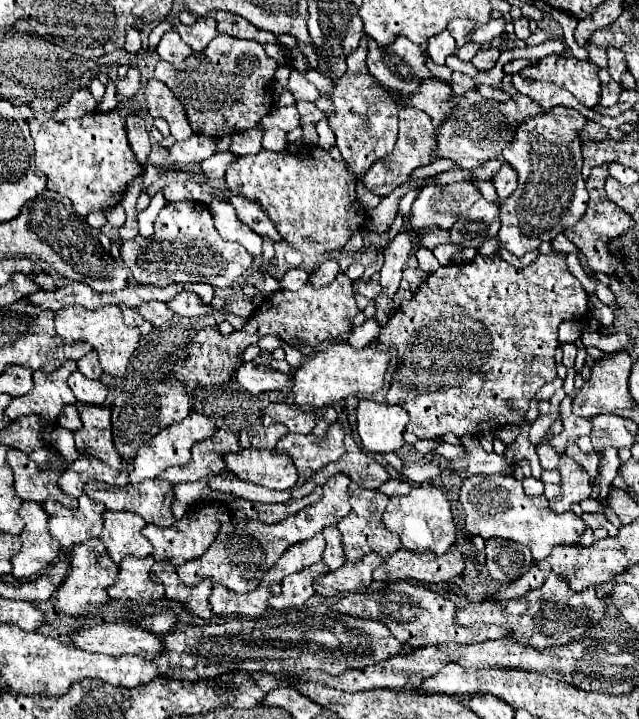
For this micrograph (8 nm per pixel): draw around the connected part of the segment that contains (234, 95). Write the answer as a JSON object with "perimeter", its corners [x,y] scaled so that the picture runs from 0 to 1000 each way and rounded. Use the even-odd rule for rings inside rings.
{"perimeter":[[[341,47],[313,75],[300,72],[297,81],[282,86],[282,92],[247,83],[241,106],[254,111],[285,142],[307,186],[347,192],[354,186],[404,175],[426,152],[429,122],[424,115],[432,95],[435,86],[419,81],[413,64],[404,58]]]}

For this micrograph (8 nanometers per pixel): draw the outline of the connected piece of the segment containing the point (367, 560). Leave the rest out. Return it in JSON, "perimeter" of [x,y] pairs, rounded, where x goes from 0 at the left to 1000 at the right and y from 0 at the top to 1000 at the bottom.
{"perimeter":[[[582,768],[563,782],[541,782],[532,793],[498,801],[491,821],[501,829],[532,829],[541,823],[570,823],[582,812],[582,796],[598,784],[598,776]]]}

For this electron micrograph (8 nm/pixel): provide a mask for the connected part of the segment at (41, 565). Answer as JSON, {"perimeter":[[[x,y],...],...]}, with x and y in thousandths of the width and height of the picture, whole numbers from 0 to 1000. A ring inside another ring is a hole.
{"perimeter":[[[34,698],[31,718],[41,726],[34,737],[34,762],[19,776],[19,798],[47,804],[69,796],[94,773],[94,754],[75,743],[75,712],[63,698]]]}

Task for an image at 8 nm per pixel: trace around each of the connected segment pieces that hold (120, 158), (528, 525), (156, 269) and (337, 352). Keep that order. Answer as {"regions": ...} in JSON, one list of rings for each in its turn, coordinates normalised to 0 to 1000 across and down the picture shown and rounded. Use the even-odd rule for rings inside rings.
{"regions":[[[[97,136],[50,139],[47,142],[47,153],[53,161],[44,167],[44,175],[47,175],[50,195],[53,195],[53,209],[56,209],[56,234],[75,245],[75,261],[78,264],[94,267],[97,273],[113,278],[122,298],[135,300],[144,292],[175,289],[178,284],[185,284],[191,278],[191,270],[194,270],[197,259],[207,253],[207,248],[213,248],[222,239],[219,228],[213,225],[213,220],[210,220],[210,214],[197,197],[197,181],[194,181],[194,164],[200,159],[216,159],[219,142],[207,139],[200,145],[185,145],[185,150],[178,150],[175,156],[147,157],[119,167],[91,170],[81,164],[81,159],[94,147],[100,147]]],[[[742,659],[720,679],[720,698],[729,715],[729,737],[764,748],[792,748],[829,762],[836,779],[848,779],[870,757],[901,757],[917,737],[917,726],[895,709],[873,715],[861,709],[854,690],[826,690],[814,668],[801,659]]],[[[304,278],[263,281],[241,309],[241,325],[235,331],[213,328],[200,337],[191,337],[188,356],[194,362],[194,370],[203,373],[213,392],[241,398],[263,398],[269,392],[319,392],[338,401],[357,401],[397,364],[397,356],[382,342],[376,342],[372,337],[347,334],[326,287]]],[[[516,476],[507,487],[482,498],[469,512],[463,512],[457,529],[457,545],[460,545],[460,562],[469,565],[469,570],[485,573],[488,567],[516,565],[545,548],[582,548],[601,537],[601,523],[610,506],[610,492],[588,484],[573,481],[570,487],[554,487],[545,476]]]]}

